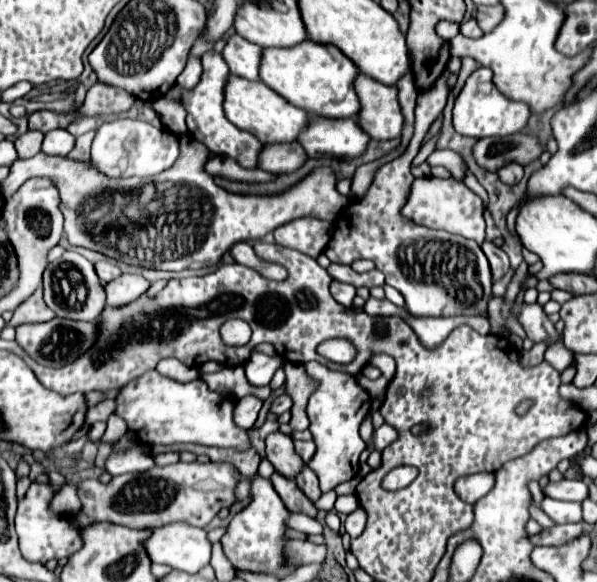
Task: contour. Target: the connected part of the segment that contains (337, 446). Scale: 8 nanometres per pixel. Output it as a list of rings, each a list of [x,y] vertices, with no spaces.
[[[317,361],[305,363],[305,371],[313,381],[317,381],[317,389],[311,393],[307,405],[311,421],[309,429],[315,439],[316,451],[307,465],[317,473],[321,489],[331,491],[335,485],[349,481],[359,471],[359,455],[367,447],[359,437],[359,425],[371,411],[371,397],[353,375],[331,371]]]

